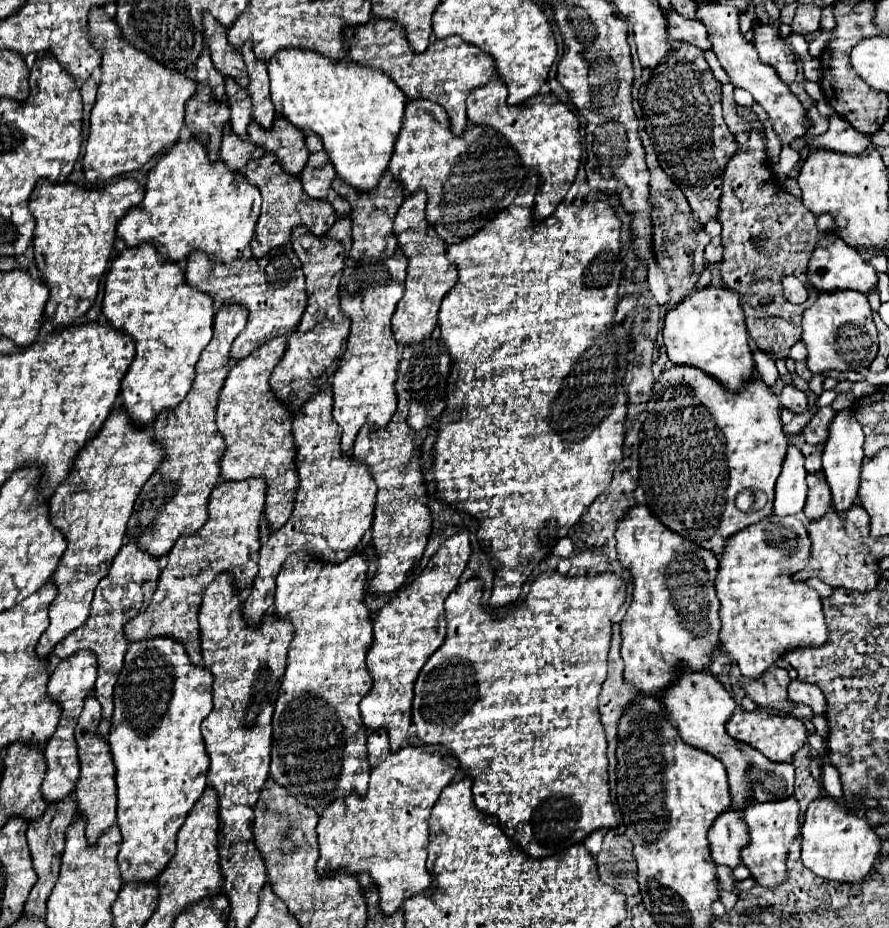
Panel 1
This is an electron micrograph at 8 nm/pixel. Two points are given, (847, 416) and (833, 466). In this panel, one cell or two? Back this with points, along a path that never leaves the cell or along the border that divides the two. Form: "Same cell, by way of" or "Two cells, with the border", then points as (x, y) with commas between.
Same cell, by way of (843, 444)

